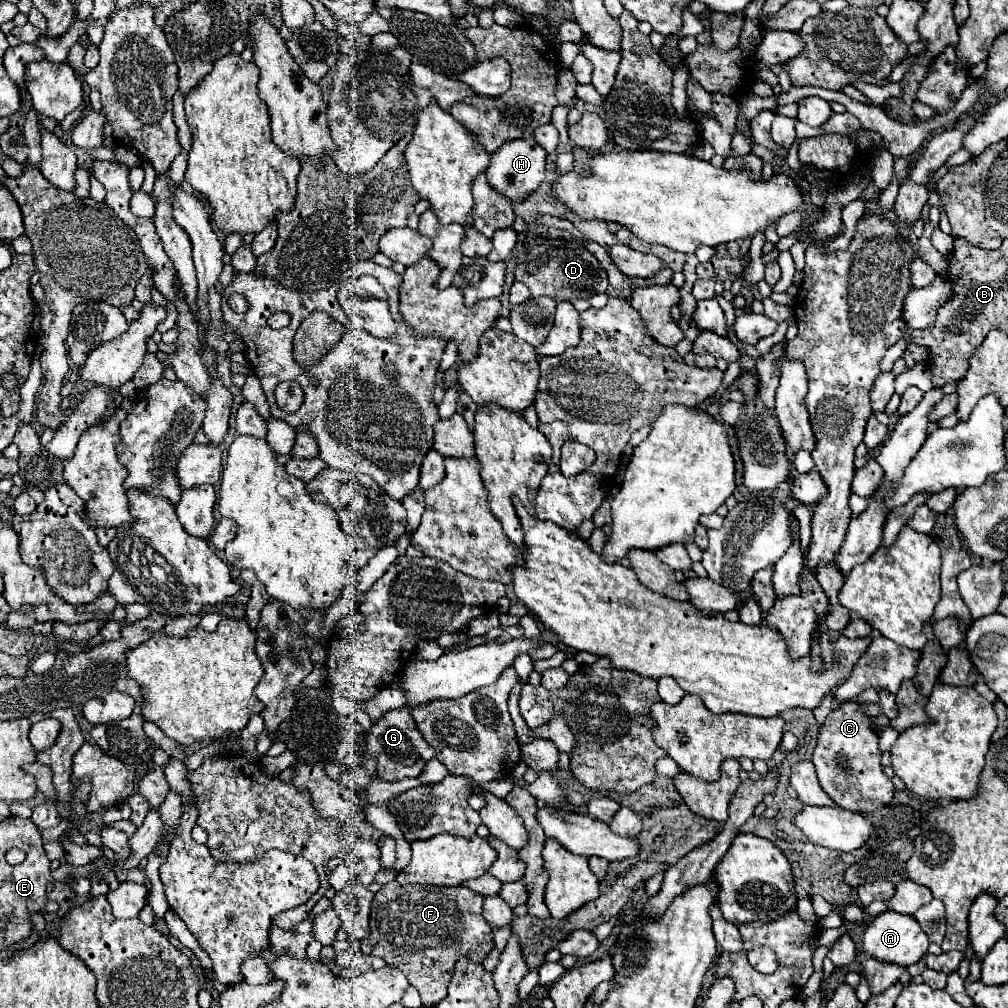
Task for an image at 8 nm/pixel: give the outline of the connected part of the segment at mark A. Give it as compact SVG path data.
M884 911L874 921L868 925L864 939L862 939L862 949L868 957L876 957L886 963L896 963L902 967L908 967L916 961L922 959L922 955L928 951L928 935L922 931L922 927L916 923L914 917L910 915L900 915L894 911Z

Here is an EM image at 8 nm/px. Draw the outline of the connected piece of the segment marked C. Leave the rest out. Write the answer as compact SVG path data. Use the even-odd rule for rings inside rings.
M844 703L826 717L814 749L814 765L822 789L834 803L856 813L870 813L888 805L894 795L894 785L882 771L880 755L878 731L874 729L872 719L858 705Z

